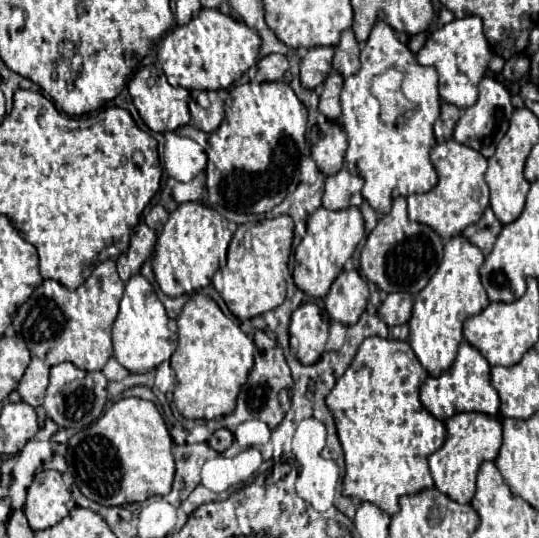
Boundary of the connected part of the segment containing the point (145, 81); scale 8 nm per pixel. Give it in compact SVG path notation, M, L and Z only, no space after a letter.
M149 64L143 66L141 70L135 72L135 76L129 82L129 94L133 98L135 108L139 110L143 122L153 130L153 132L167 132L175 130L177 126L183 126L189 122L189 108L185 102L179 102L175 98L175 88L167 82L167 76L159 64Z

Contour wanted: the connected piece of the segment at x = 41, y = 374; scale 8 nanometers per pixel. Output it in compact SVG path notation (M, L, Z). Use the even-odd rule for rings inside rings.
M33 356L29 368L25 370L25 374L17 386L17 392L21 394L23 402L27 402L31 406L41 406L47 384L49 384L49 366L41 358Z

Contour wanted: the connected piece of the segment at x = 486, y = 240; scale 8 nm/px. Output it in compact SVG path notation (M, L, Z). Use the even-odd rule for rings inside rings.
M487 208L483 212L483 218L477 224L471 224L463 230L463 236L469 238L475 246L479 246L483 254L489 254L497 236L499 236L499 232L501 232L501 228L503 228L503 224L497 220L493 210Z

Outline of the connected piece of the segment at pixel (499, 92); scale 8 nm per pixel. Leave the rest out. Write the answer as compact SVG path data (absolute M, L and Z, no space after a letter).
M485 76L479 82L479 100L461 112L461 118L455 126L453 138L457 142L481 152L485 158L489 158L489 156L493 156L495 146L499 144L501 136L505 136L511 114L513 114L513 104L511 104L511 96L509 96L509 90L505 88L505 84L493 76Z

